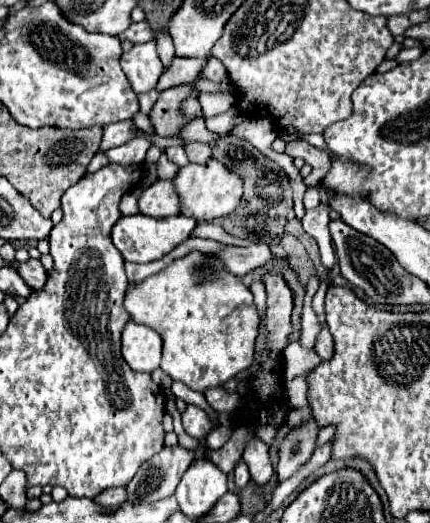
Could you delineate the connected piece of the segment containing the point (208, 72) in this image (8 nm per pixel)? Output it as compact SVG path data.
M209 56L207 64L205 64L205 70L203 70L203 76L209 78L209 80L213 80L213 82L223 82L223 80L227 78L227 70L225 70L225 66L221 64L219 58Z

